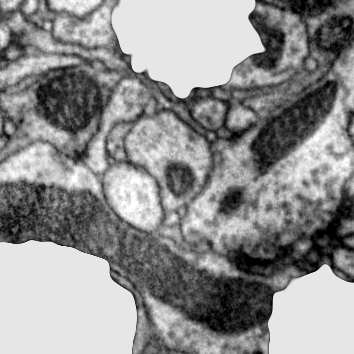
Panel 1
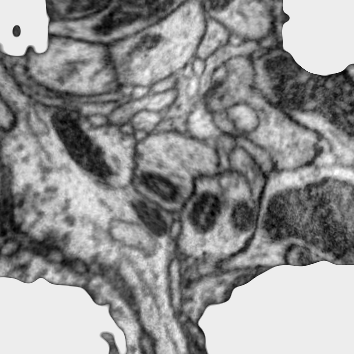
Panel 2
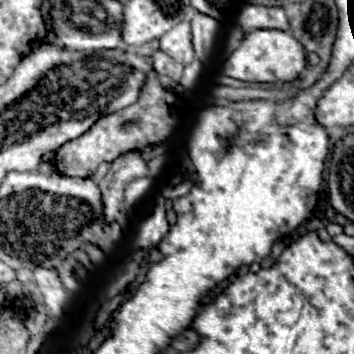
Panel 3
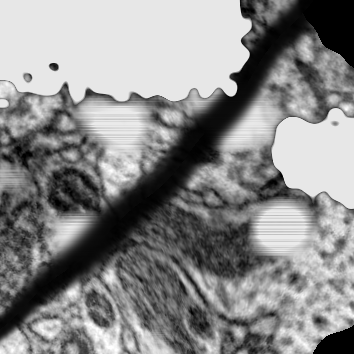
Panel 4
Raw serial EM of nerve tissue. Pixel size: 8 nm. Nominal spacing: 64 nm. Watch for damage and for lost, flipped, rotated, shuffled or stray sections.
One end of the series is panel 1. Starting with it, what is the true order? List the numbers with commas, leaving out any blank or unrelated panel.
1, 4, 2, 3

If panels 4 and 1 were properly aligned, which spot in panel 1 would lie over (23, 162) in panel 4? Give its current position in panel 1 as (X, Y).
(55, 50)

